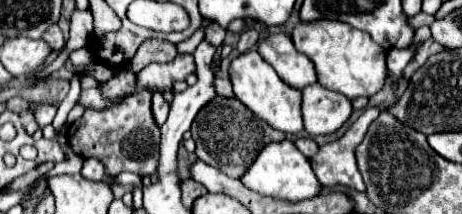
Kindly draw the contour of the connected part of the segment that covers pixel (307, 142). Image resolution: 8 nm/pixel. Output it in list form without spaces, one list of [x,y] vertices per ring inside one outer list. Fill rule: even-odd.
[[[299,137],[297,141],[295,141],[295,145],[297,145],[297,149],[301,151],[301,153],[305,153],[305,157],[313,157],[315,153],[317,153],[317,143],[315,143],[315,139],[311,139],[311,137]]]

